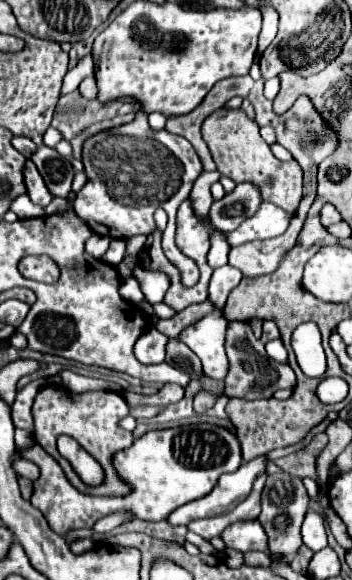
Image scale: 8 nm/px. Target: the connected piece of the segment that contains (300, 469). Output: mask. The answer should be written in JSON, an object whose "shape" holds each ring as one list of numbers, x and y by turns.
{"shape":[[317,434,303,450,293,452,285,458,277,458,275,464,283,470,289,472,291,476,299,476,299,478,313,478,315,480,315,456,321,452,321,448,327,444,327,436,325,434]]}

